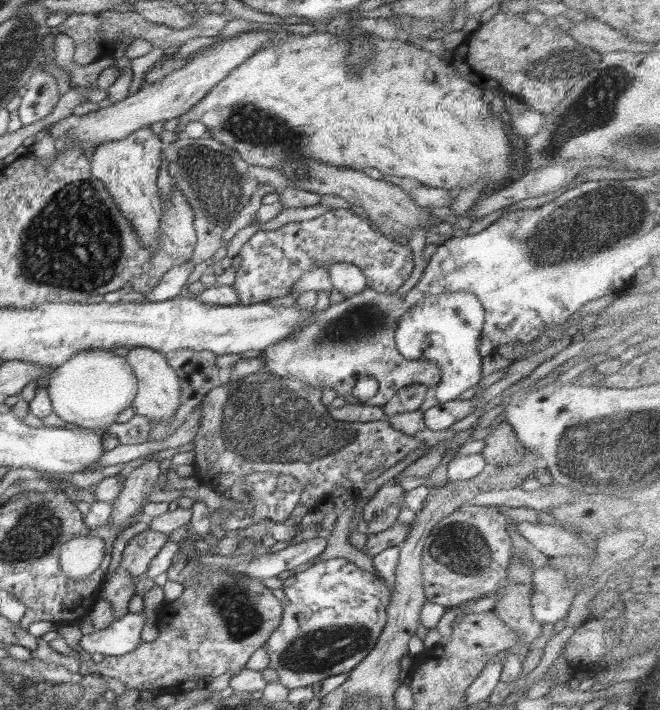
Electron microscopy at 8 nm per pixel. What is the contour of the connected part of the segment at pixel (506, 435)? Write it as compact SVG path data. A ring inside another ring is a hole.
M506 421L499 424L494 422L491 426L490 433L483 439L486 445L481 453L485 461L500 467L516 464L516 461L522 459L526 449L522 442L519 442L512 426Z

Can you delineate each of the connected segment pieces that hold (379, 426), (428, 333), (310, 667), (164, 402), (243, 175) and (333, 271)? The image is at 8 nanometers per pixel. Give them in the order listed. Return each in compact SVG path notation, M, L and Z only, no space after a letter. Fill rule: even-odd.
M262 368L257 373L246 375L239 379L228 381L227 383L221 384L216 388L206 393L204 399L200 405L200 427L196 431L196 437L194 437L194 457L193 457L193 479L194 483L201 483L210 485L211 488L218 492L224 499L228 498L228 501L234 500L234 503L238 503L238 500L244 500L244 494L242 494L242 488L245 488L244 480L248 474L254 472L276 472L276 474L285 474L295 476L295 480L298 480L303 485L303 495L299 499L297 506L291 513L291 516L280 526L290 526L290 524L296 523L300 525L300 521L306 514L312 513L318 509L318 504L322 503L326 499L329 499L330 492L334 491L336 487L344 487L345 489L352 490L352 496L356 500L359 494L361 494L366 486L377 476L384 473L388 468L392 468L393 465L400 463L404 460L408 454L412 454L417 449L424 446L424 441L420 441L416 437L409 437L398 430L394 430L394 427L388 423L388 421L376 420L374 422L342 422L336 420L330 416L329 408L324 405L320 398L322 398L322 389L318 386L312 386L304 381L298 379L282 378L278 375L273 375L268 372L268 369Z
M446 291L445 294L428 295L422 301L418 301L400 317L396 325L396 350L406 359L413 361L432 360L440 368L439 379L434 393L438 402L448 402L458 399L468 388L476 386L482 378L482 355L478 351L478 342L484 326L486 309L482 307L480 300L470 291Z
M332 558L306 568L284 579L281 588L286 599L282 601L283 616L281 624L268 638L266 644L270 663L267 666L278 672L278 682L294 690L302 686L312 686L329 676L350 672L362 659L370 654L382 630L386 627L387 606L392 589L382 579L358 568L344 558Z
M130 347L125 358L138 382L138 392L132 401L134 414L148 417L153 425L158 421L174 421L174 415L178 413L178 405L182 401L182 388L180 388L179 376L168 364L165 355L146 347Z
M180 133L179 140L166 144L162 156L169 162L168 171L172 182L184 193L194 211L197 243L190 260L192 264L210 263L216 250L224 244L224 230L250 202L257 187L265 182L274 186L278 192L286 187L294 187L294 182L284 172L250 165L236 150L208 136L190 138Z
M334 262L323 265L330 274L333 289L339 290L344 296L358 294L367 288L367 279L358 266L346 262Z

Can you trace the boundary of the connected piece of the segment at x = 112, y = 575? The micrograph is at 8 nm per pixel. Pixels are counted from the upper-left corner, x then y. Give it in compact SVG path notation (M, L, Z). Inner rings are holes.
M108 570L100 586L100 598L112 603L115 619L122 618L128 613L128 604L132 596L136 593L134 578L122 570Z

